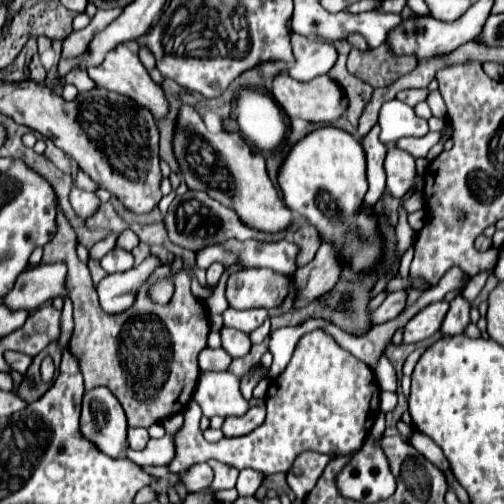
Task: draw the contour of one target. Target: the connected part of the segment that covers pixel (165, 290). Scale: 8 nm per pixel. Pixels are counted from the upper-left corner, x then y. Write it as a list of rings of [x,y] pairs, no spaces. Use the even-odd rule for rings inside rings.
[[[159,281],[149,289],[149,295],[155,303],[169,303],[173,295],[173,285],[169,281]]]

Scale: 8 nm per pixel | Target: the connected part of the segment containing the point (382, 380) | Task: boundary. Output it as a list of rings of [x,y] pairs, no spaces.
[[[385,355],[379,357],[377,361],[377,367],[375,367],[375,377],[379,381],[379,387],[383,391],[397,391],[397,377],[395,377],[395,369],[393,365],[389,363],[389,359]]]

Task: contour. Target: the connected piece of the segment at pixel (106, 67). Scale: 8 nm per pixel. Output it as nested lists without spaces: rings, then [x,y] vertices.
[[[117,45],[113,51],[109,51],[105,61],[99,67],[89,69],[89,77],[97,83],[97,87],[103,87],[103,89],[109,89],[115,93],[123,93],[125,97],[137,101],[137,105],[141,105],[143,109],[149,109],[155,119],[165,119],[169,113],[169,101],[165,97],[163,87],[157,85],[149,77],[147,69],[139,61],[139,55],[133,53],[131,49],[127,49],[127,45]]]

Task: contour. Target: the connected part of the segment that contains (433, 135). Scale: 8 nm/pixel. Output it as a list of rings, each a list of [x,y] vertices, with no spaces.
[[[431,131],[431,133],[427,133],[425,137],[417,137],[417,139],[413,139],[413,137],[405,137],[405,139],[399,139],[395,145],[399,147],[399,149],[405,149],[409,155],[413,155],[413,157],[425,157],[427,153],[429,153],[429,149],[433,147],[433,145],[437,145],[441,141],[441,133],[439,131]]]

